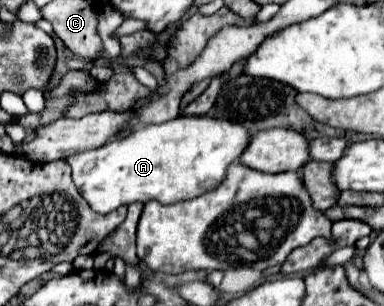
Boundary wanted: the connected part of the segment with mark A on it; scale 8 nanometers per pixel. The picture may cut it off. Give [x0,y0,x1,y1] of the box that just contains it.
[65,115,251,213]

